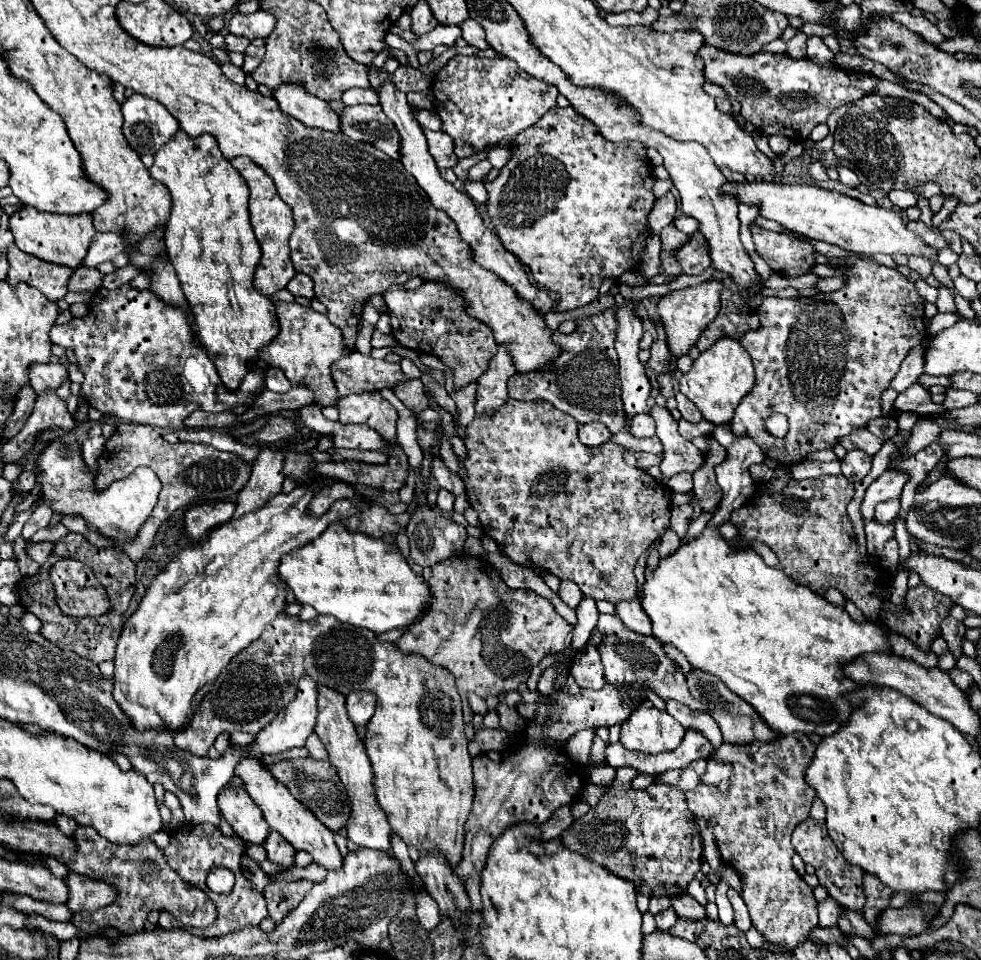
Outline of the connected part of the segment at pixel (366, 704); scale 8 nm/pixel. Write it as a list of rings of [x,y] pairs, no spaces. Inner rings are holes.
[[[351,692],[347,696],[347,714],[355,726],[367,726],[375,710],[373,694],[369,692]]]

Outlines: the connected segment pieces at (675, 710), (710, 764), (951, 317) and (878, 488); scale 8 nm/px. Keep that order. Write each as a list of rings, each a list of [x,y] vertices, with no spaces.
[[[667,702],[667,712],[685,728],[685,730],[695,730],[705,734],[705,738],[709,738],[709,742],[717,748],[719,744],[723,744],[723,734],[719,730],[719,724],[707,714],[707,712],[697,712],[697,710],[689,710],[685,704],[679,702]]]
[[[707,760],[707,770],[701,776],[701,782],[709,784],[709,786],[717,786],[721,780],[727,780],[729,776],[731,776],[731,766],[729,764]]]
[[[939,312],[935,318],[931,318],[931,326],[929,326],[927,336],[933,338],[933,336],[937,336],[941,330],[957,324],[959,320],[963,320],[963,316],[961,316],[959,312],[949,312],[949,314],[941,314],[941,312]]]
[[[887,470],[883,472],[865,492],[865,498],[861,502],[861,514],[865,520],[875,520],[875,506],[879,502],[885,502],[889,498],[899,498],[901,490],[909,478],[905,474]]]

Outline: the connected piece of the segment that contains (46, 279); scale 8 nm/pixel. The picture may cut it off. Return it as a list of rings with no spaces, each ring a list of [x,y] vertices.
[[[15,244],[9,246],[7,260],[9,260],[9,276],[7,276],[9,284],[27,282],[35,286],[51,302],[57,302],[67,294],[67,280],[73,274],[71,268],[57,264],[53,266],[51,262],[29,256],[21,252]]]

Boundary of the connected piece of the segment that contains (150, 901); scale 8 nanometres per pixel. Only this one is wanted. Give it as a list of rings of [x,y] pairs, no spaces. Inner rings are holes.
[[[79,826],[75,830],[75,842],[77,842],[77,858],[69,864],[73,872],[79,872],[89,878],[97,878],[103,882],[109,882],[117,888],[119,896],[113,902],[113,908],[103,908],[99,914],[75,914],[73,924],[85,932],[95,932],[105,926],[115,926],[123,934],[137,934],[143,930],[143,924],[147,920],[147,914],[151,910],[165,910],[173,914],[179,922],[185,926],[195,928],[209,928],[217,922],[217,908],[213,900],[199,890],[193,884],[187,884],[181,880],[165,862],[163,852],[149,840],[141,842],[137,846],[113,846],[105,848],[103,856],[97,856],[97,830],[89,826]],[[97,858],[103,858],[97,862]],[[101,864],[103,870],[101,872]]]

